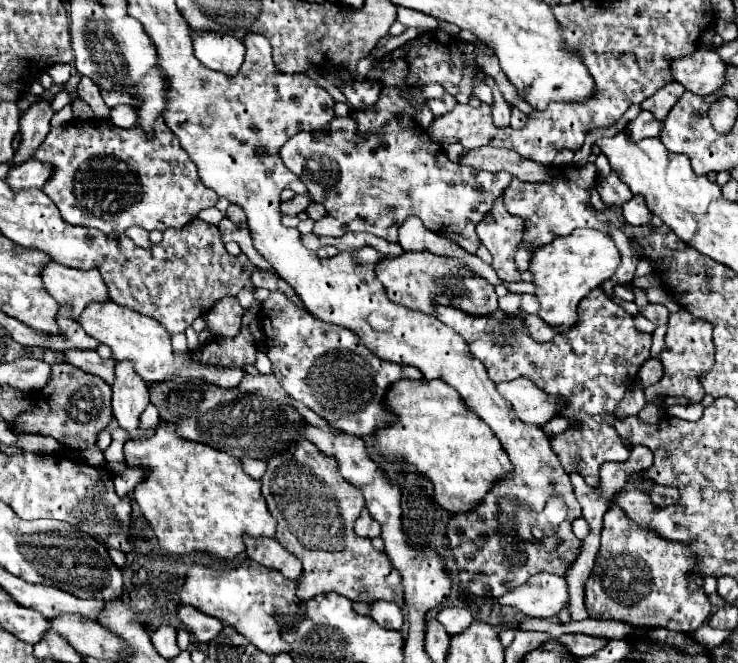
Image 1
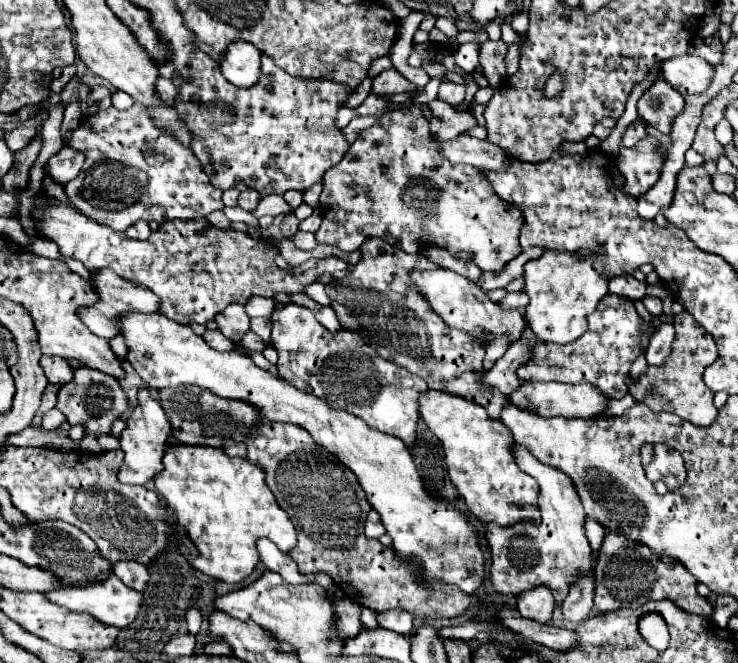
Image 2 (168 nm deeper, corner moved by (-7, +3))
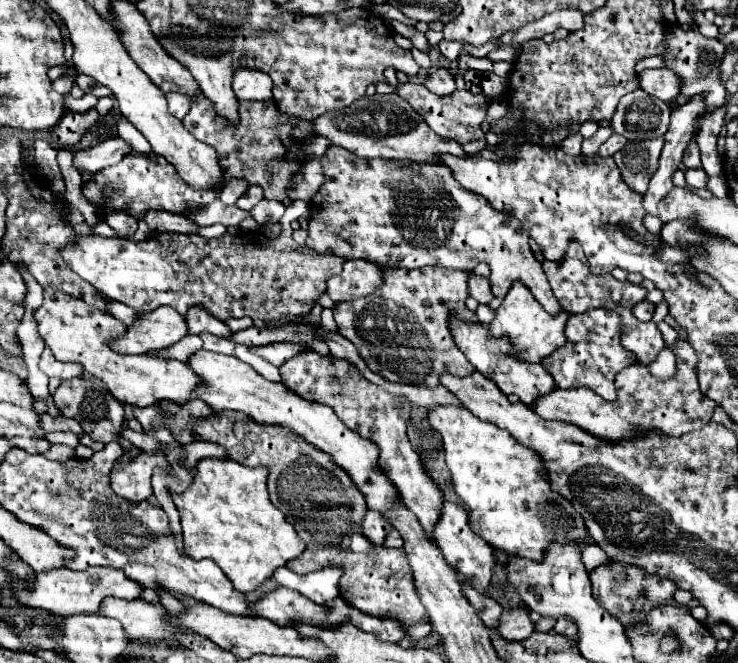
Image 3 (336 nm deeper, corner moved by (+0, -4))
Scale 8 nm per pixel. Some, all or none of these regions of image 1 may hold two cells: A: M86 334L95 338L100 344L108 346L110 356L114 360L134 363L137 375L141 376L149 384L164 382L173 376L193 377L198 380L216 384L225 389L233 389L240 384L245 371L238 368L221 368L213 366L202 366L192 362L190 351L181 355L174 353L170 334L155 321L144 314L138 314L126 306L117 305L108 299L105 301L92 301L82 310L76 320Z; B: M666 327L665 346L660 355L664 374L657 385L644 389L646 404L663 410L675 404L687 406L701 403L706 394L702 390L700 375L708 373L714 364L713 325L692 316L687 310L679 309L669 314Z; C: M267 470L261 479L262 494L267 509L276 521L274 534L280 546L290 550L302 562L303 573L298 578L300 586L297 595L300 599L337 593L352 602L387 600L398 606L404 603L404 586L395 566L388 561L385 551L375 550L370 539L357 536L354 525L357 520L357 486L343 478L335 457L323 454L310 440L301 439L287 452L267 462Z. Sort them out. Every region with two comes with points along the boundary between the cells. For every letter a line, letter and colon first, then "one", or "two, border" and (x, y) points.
A: one
B: one
C: one

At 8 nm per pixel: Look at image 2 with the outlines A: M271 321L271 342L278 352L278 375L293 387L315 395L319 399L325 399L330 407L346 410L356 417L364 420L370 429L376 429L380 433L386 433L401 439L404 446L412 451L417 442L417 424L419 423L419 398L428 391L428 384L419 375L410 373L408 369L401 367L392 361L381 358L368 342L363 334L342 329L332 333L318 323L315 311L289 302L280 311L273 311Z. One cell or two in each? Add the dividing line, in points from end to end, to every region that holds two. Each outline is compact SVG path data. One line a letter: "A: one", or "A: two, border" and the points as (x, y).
A: one

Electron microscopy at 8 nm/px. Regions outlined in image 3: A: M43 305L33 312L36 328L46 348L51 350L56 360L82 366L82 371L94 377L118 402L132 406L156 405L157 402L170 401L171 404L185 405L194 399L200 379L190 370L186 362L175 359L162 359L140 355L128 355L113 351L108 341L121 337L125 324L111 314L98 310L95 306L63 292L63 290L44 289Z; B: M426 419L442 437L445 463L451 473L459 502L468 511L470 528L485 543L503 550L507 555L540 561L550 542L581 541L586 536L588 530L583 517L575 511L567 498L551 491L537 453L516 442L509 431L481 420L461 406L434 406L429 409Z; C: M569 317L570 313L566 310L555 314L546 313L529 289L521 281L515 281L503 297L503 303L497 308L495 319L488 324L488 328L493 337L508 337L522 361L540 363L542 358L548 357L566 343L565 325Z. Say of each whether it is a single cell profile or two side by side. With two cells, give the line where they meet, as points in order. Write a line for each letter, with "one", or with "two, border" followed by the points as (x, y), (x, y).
A: one
B: one
C: one

